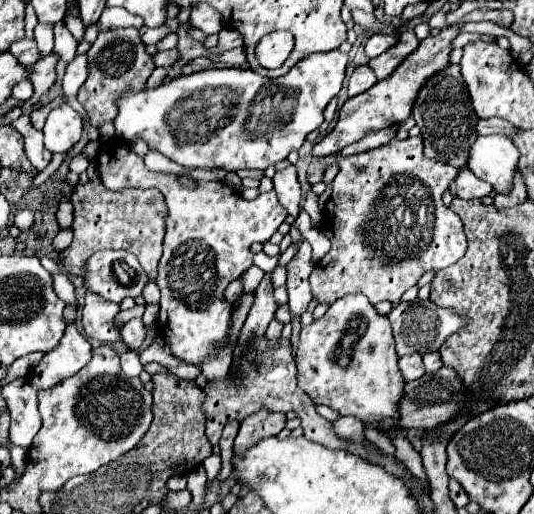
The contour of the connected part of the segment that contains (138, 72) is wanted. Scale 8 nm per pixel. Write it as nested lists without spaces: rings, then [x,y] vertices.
[[[120,28],[112,32],[100,32],[96,42],[88,50],[90,74],[78,90],[78,102],[90,114],[90,122],[98,128],[102,122],[116,116],[116,100],[126,90],[146,88],[146,80],[154,70],[152,56],[144,52],[144,44],[136,28]]]

